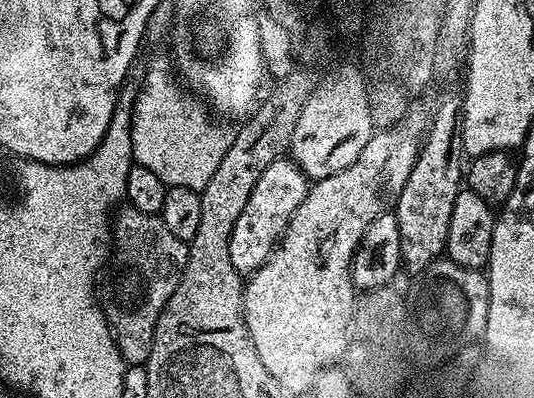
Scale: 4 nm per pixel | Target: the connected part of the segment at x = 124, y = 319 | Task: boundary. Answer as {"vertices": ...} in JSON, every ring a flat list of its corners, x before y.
{"vertices":[[130,207,116,212,113,217,113,248,109,254,109,272,107,282,102,282,98,294,99,303,103,306,103,314,111,329,111,338,119,348,119,354,127,365,146,366,149,355,153,351,153,335,157,327,157,319,169,303,173,291,177,291,177,283,187,266,188,242,177,239,177,235,169,232,169,227,160,219,157,213,137,211]]}

